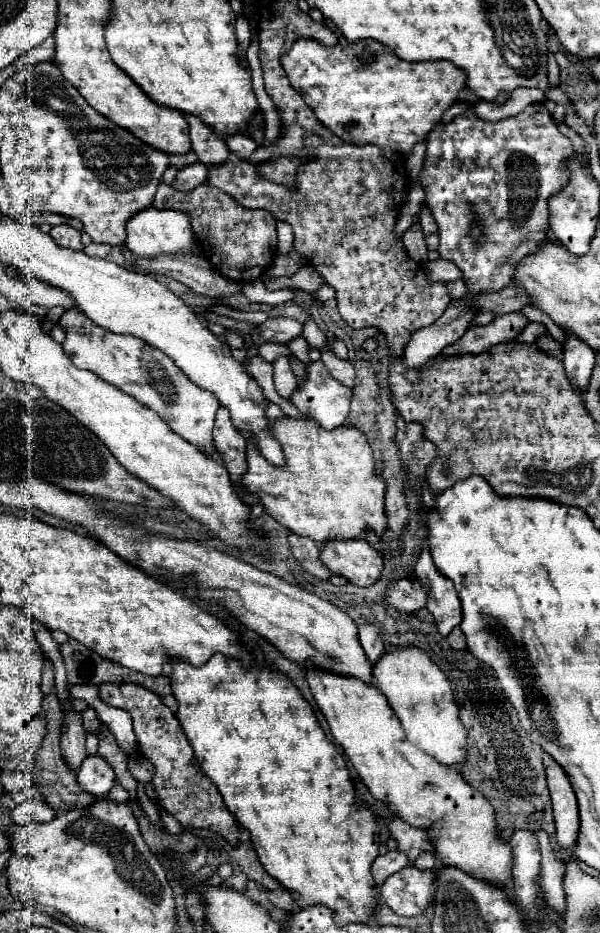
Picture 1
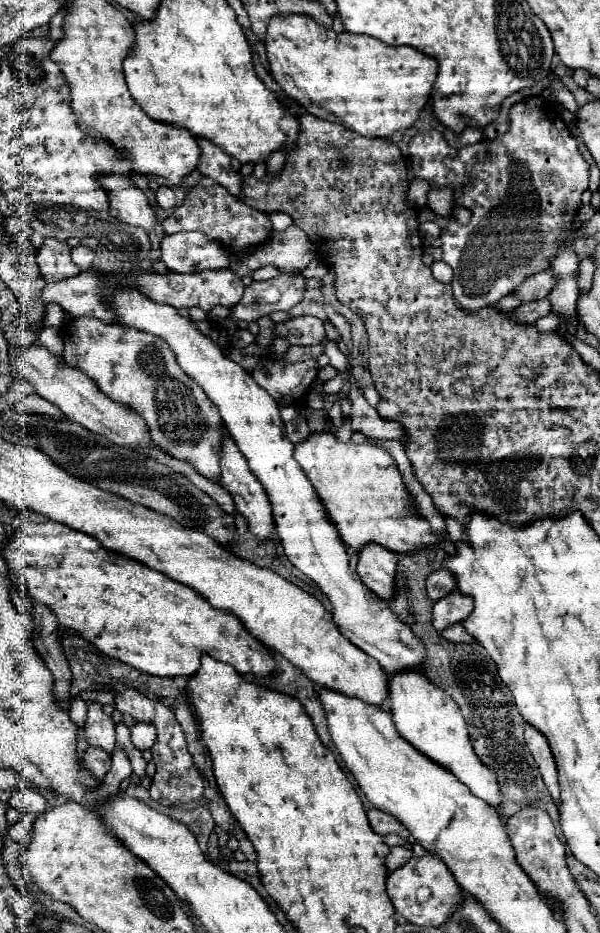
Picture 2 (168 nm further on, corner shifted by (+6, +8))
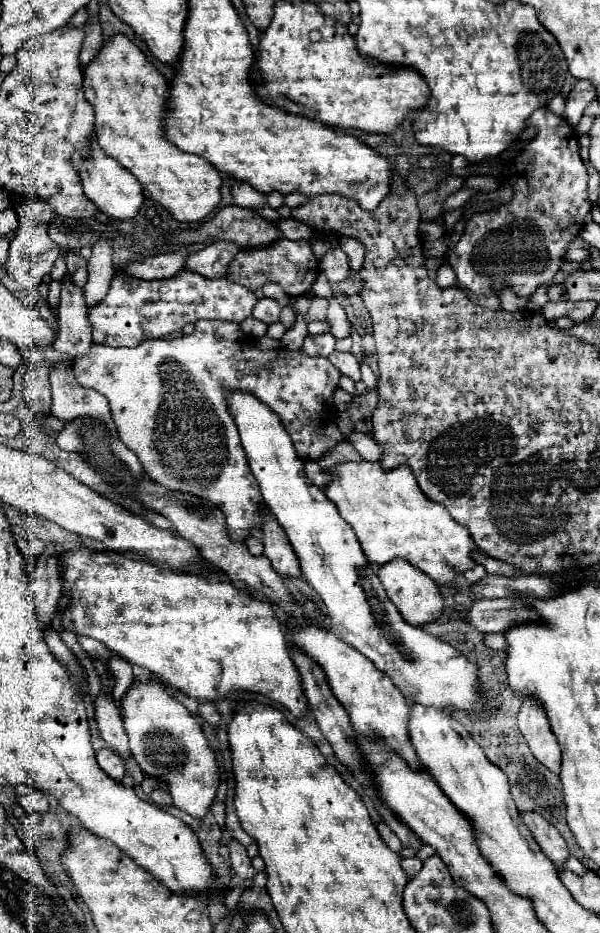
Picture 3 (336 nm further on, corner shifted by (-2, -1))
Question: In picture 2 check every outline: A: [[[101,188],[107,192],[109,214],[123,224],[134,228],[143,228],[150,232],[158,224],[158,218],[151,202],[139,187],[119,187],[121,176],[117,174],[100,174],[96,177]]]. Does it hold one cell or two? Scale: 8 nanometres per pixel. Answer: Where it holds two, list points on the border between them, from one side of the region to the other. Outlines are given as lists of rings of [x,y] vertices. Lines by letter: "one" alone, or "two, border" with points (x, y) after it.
A: one

